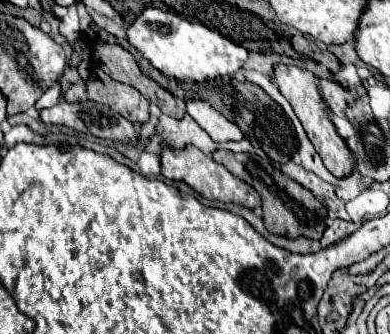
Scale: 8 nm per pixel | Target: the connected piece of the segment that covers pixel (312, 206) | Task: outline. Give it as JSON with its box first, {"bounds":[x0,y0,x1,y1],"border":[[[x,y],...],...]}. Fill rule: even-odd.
{"bounds":[211,150,327,240],"border":[[[215,150],[211,156],[213,156],[215,162],[223,164],[233,176],[237,176],[243,182],[251,184],[259,192],[261,202],[263,202],[261,204],[263,206],[263,220],[265,220],[265,226],[267,226],[269,232],[279,234],[279,236],[287,236],[287,238],[289,236],[297,238],[297,234],[299,234],[299,236],[307,236],[307,238],[317,238],[319,240],[323,236],[327,210],[307,188],[303,188],[301,184],[293,182],[281,170],[263,166],[259,158],[255,160],[247,152],[239,152],[237,154],[237,152],[231,152],[231,150]]]}

